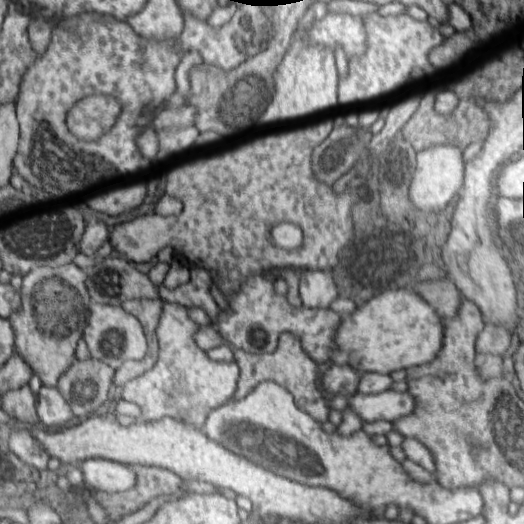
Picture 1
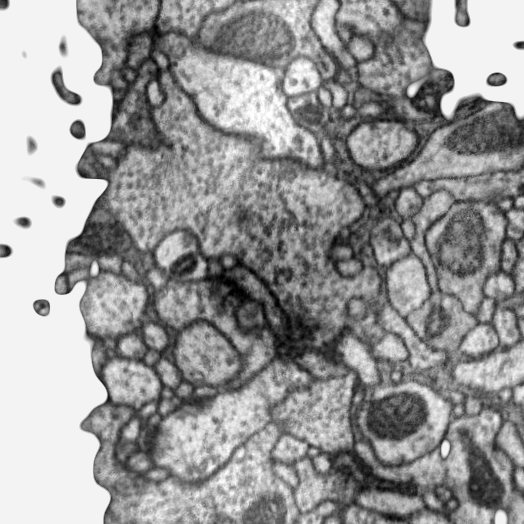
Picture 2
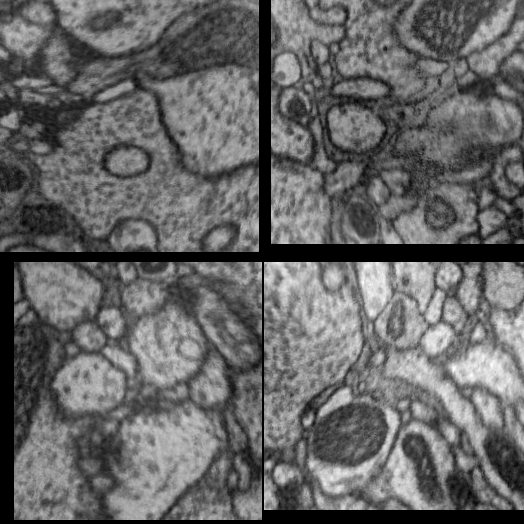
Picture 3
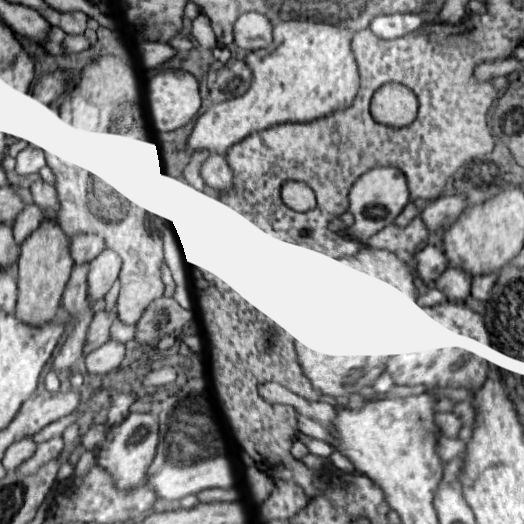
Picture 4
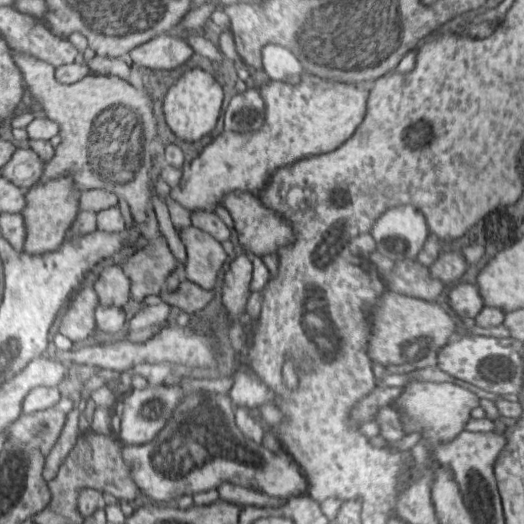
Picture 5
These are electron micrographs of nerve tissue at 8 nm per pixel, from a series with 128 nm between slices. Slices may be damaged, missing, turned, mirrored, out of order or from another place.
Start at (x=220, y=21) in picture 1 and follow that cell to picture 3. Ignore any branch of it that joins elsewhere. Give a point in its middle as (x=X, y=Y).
(x=368, y=49)

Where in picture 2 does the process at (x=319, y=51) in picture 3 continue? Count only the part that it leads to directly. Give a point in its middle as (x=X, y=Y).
(x=322, y=20)

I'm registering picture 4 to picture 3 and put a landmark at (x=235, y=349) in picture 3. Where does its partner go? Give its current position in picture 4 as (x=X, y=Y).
(x=267, y=350)

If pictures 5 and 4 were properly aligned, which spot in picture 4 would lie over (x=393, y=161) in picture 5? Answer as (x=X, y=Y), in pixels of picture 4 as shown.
(x=376, y=131)

